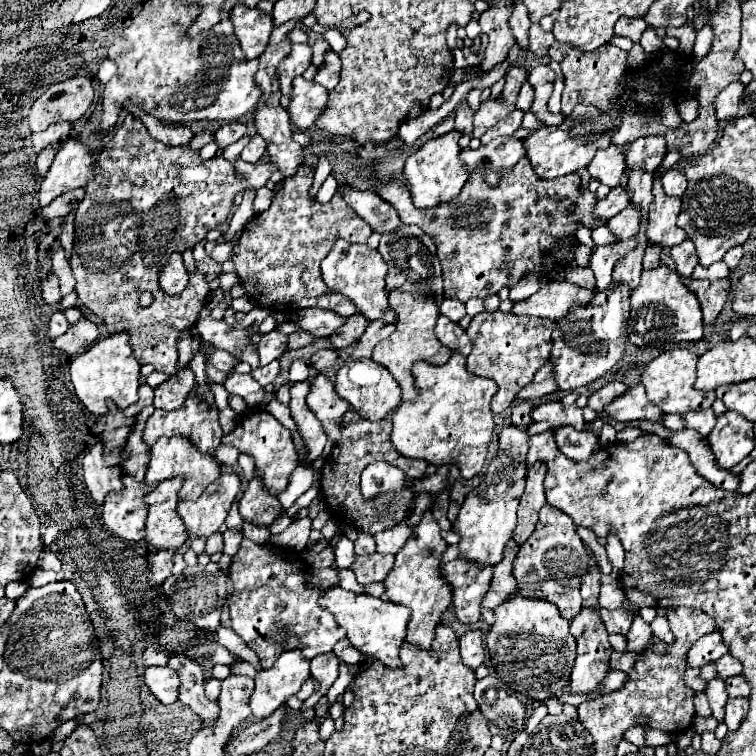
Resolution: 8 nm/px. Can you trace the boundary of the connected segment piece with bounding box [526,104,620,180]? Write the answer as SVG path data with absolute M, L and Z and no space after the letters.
M578 104L567 117L562 126L542 126L526 138L526 156L530 158L536 174L544 180L586 168L596 150L610 146L610 132L614 132L620 124L618 118L612 118L608 112L602 112L594 104Z

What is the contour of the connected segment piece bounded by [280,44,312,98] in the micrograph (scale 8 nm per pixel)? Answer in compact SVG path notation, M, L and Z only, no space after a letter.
M294 44L292 54L280 64L280 86L282 94L290 98L292 80L300 76L312 64L312 48L310 44Z

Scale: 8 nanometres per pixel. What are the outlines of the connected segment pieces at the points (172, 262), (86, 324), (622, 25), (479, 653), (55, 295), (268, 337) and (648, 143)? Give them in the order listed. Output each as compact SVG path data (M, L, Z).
M176 252L170 256L168 264L162 268L162 274L160 274L160 286L164 288L164 292L176 296L184 290L184 286L188 284L188 272L184 268L184 262L182 262L182 256Z
M82 318L76 324L72 324L66 334L54 340L54 348L66 354L78 354L88 346L92 346L96 340L98 340L98 326L88 318Z
M620 18L618 22L616 22L616 34L618 36L626 36L626 38L630 38L632 42L640 42L640 36L642 36L642 32L648 28L648 24L640 18Z
M468 630L460 638L460 654L462 662L476 670L484 662L484 648L482 648L482 632L480 630Z
M52 272L48 274L48 278L44 282L44 288L42 288L42 296L44 296L44 300L50 306L54 306L54 304L60 302L62 294L60 294L60 286L58 286L58 276L56 274L52 274Z
M272 330L272 334L264 334L260 344L258 344L258 354L260 354L260 364L270 364L278 360L288 348L288 334L282 334L278 330Z
M640 136L630 144L626 152L626 170L632 166L644 166L644 170L656 172L666 156L666 138L664 136Z

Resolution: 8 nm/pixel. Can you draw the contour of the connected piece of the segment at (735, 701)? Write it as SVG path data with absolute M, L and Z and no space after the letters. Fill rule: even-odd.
M728 698L724 724L728 726L728 730L738 730L746 714L748 714L748 698Z

